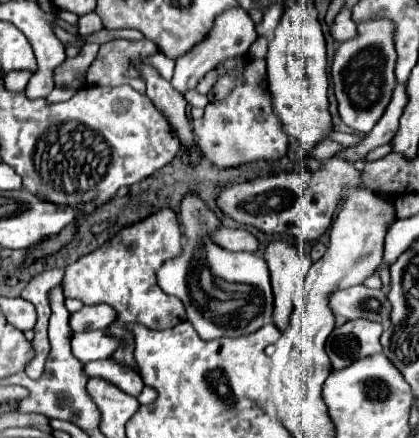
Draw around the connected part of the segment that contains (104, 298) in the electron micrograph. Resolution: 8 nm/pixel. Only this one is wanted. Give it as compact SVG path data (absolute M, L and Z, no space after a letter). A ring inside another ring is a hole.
M162 209L144 221L122 229L112 241L94 253L80 257L76 263L66 267L62 281L62 293L68 299L78 299L84 305L106 303L116 311L116 321L104 329L108 337L120 341L120 347L112 353L110 359L116 363L128 365L138 371L134 359L134 333L128 329L130 323L144 325L148 329L168 329L186 321L186 309L178 297L166 295L156 283L156 271L166 259L182 255L182 233L176 221L174 211Z

